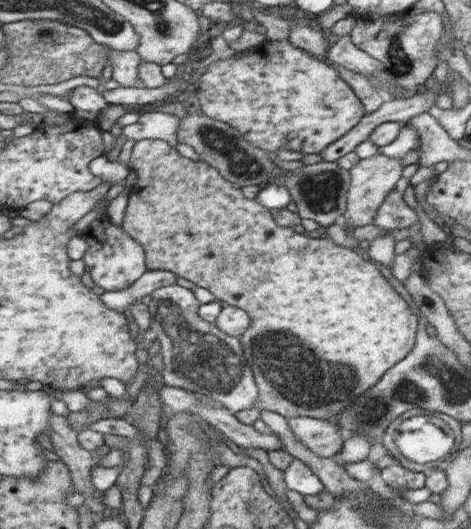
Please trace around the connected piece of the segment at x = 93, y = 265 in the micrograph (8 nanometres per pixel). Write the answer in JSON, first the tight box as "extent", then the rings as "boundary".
{"extent":[81,197,148,292],"boundary":[[[107,197],[97,201],[96,205],[99,209],[102,208],[102,211],[84,231],[83,239],[88,247],[81,259],[84,261],[86,275],[92,285],[103,288],[105,292],[123,292],[131,288],[131,285],[148,271],[148,267],[141,243],[135,243],[133,239],[129,239],[129,235],[125,235],[123,225],[115,225],[109,219],[107,208],[110,202],[107,202]]]}

